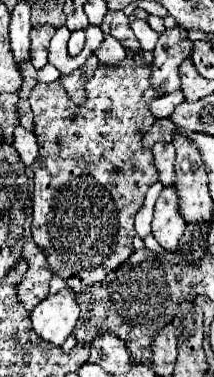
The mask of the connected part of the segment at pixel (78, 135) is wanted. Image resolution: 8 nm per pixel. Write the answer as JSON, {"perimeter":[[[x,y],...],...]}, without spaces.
{"perimeter":[[[140,53],[122,59],[116,63],[116,67],[104,67],[98,63],[94,77],[86,85],[88,101],[82,107],[70,101],[60,81],[36,83],[30,91],[28,101],[32,107],[34,133],[40,147],[40,155],[30,167],[34,181],[32,235],[36,245],[48,257],[52,273],[60,275],[76,293],[82,293],[90,285],[104,279],[112,269],[132,255],[132,239],[136,235],[134,215],[142,207],[148,187],[158,181],[152,151],[142,147],[142,137],[156,121],[152,111],[148,111],[148,103],[156,95],[164,95],[152,87],[150,73],[152,65],[146,65]]]}

